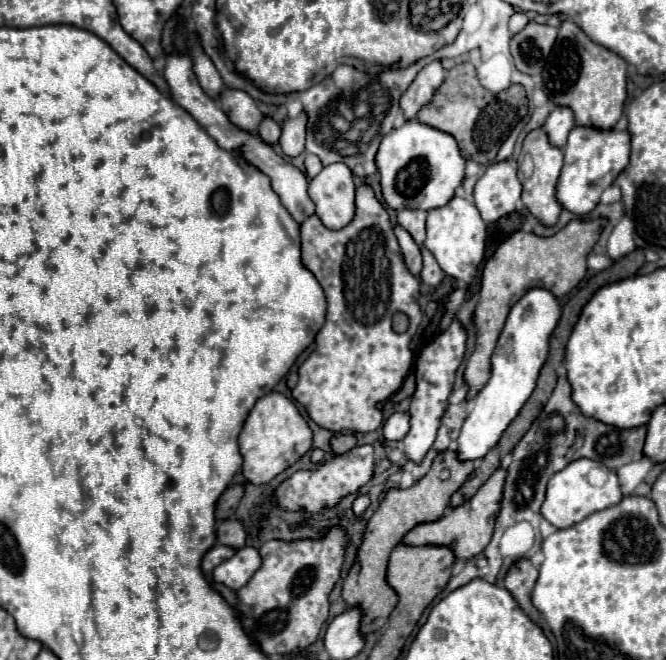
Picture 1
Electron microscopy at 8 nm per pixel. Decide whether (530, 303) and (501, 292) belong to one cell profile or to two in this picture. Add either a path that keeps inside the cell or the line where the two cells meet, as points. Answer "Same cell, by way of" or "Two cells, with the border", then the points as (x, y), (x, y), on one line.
Two cells, with the border (490, 373), (490, 359), (511, 308), (531, 288), (545, 288), (545, 290), (549, 290), (560, 301)

